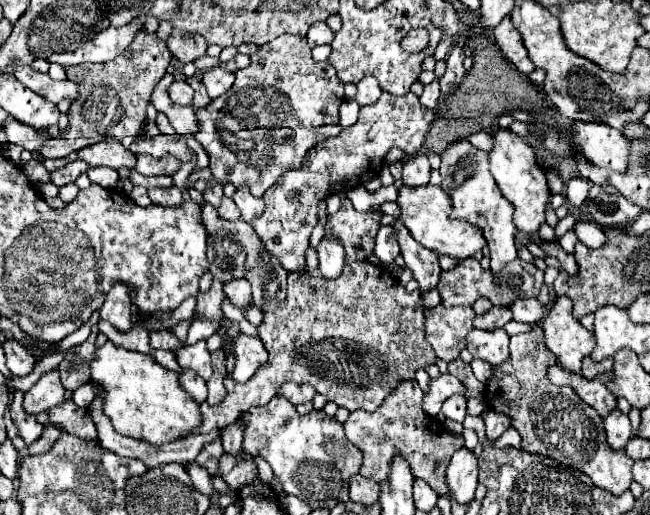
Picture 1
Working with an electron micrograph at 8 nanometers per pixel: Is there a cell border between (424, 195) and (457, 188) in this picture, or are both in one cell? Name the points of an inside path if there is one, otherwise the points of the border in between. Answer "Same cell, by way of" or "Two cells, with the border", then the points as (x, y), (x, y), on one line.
Two cells, with the border (441, 185), (453, 202), (451, 217), (453, 219), (465, 220), (474, 226), (480, 227), (484, 231), (488, 244)

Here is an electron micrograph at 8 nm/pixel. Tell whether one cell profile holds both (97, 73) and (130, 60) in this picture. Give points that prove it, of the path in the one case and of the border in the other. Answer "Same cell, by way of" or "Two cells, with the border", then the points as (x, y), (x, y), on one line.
Same cell, by way of (113, 70)

